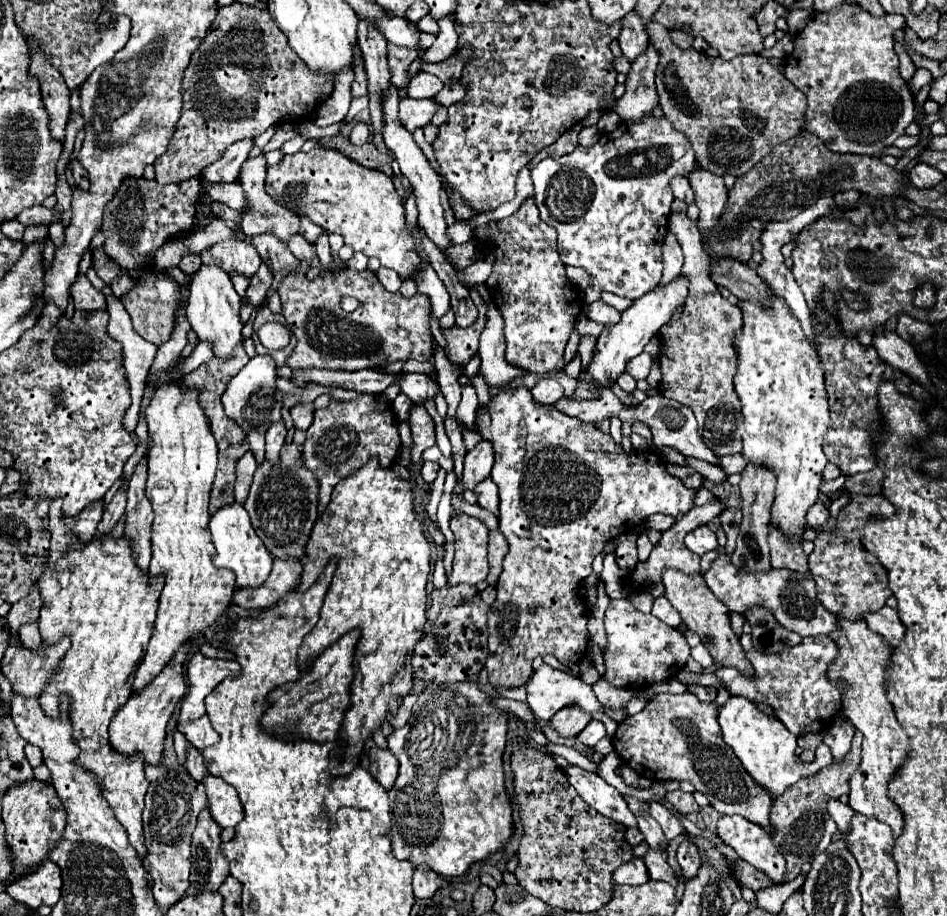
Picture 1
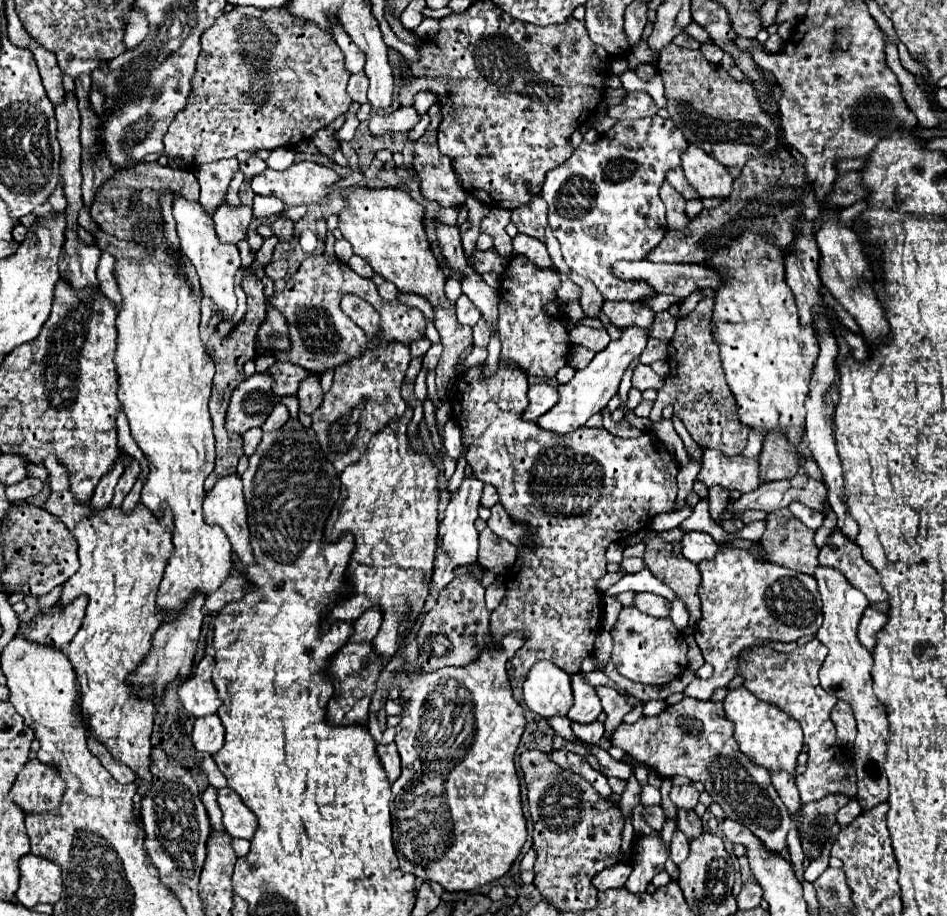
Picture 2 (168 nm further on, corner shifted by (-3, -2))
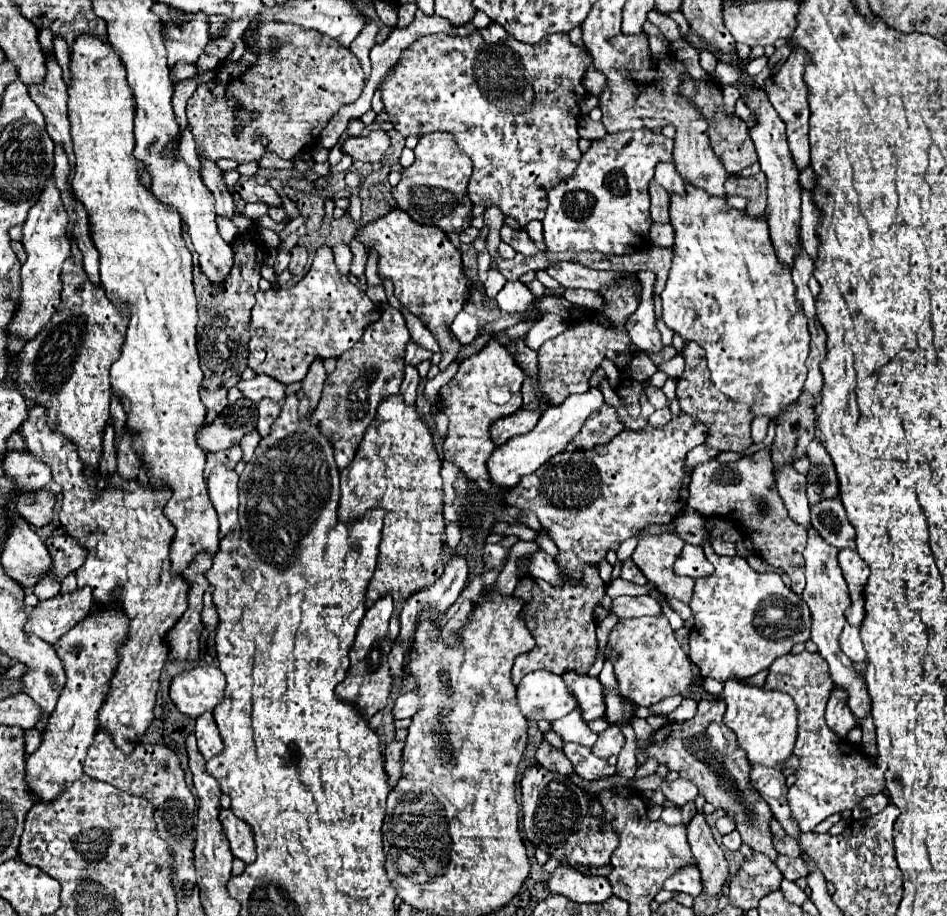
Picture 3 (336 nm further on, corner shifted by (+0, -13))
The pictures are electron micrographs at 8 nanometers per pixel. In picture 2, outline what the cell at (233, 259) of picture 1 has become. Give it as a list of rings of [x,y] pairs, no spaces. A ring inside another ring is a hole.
[[[221,203],[221,207],[215,213],[215,231],[219,235],[219,241],[223,243],[239,243],[247,239],[247,229],[251,223],[251,207],[239,205],[231,207],[227,203]]]

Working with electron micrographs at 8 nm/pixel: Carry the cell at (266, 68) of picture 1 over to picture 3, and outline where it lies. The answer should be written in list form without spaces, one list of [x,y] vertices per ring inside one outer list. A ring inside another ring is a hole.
[[[264,22],[250,38],[258,38],[256,42],[246,42],[246,52],[240,62],[230,64],[222,62],[216,68],[216,76],[212,82],[198,86],[192,98],[188,100],[188,124],[192,128],[196,148],[204,152],[210,160],[234,158],[238,164],[248,160],[260,160],[264,152],[272,150],[280,158],[292,160],[298,152],[316,146],[320,132],[326,128],[330,118],[340,110],[340,106],[354,102],[364,90],[364,72],[358,58],[340,46],[340,42],[332,42],[332,38],[318,34],[316,30],[308,30],[296,24],[280,24],[280,22]],[[244,104],[244,108],[256,114],[256,120],[246,126],[240,134],[236,134],[236,110]],[[262,136],[268,138],[268,144],[262,146]]]

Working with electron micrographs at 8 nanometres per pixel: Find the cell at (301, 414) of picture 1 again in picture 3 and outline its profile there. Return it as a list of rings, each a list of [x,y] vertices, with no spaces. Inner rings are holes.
[[[316,362],[310,366],[304,382],[302,382],[302,388],[304,388],[304,394],[310,398],[310,408],[316,408],[318,406],[318,400],[322,396],[322,386],[324,386],[324,380],[326,380],[326,370],[324,370],[324,362]]]

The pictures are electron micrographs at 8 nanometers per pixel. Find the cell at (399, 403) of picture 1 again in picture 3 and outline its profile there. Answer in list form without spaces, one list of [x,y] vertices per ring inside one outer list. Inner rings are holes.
[[[406,366],[404,382],[402,382],[402,388],[400,388],[400,394],[404,396],[404,402],[406,402],[406,404],[414,404],[414,400],[416,400],[416,388],[418,388],[418,382],[420,382],[418,370],[416,370],[414,366]]]

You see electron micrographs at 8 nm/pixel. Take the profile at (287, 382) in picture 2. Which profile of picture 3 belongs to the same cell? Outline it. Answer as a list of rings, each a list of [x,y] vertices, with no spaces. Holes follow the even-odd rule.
[[[264,374],[252,380],[240,380],[236,386],[252,402],[260,402],[262,398],[272,398],[274,402],[282,402],[286,398],[286,386],[282,382],[274,382],[270,376]]]

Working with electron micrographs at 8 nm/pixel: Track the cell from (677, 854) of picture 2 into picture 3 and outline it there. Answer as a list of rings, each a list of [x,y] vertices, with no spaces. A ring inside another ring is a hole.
[[[686,866],[678,874],[674,874],[672,878],[668,878],[664,882],[664,888],[666,890],[672,890],[672,892],[684,892],[684,894],[690,894],[692,898],[696,898],[702,892],[700,872],[694,870],[692,866]]]

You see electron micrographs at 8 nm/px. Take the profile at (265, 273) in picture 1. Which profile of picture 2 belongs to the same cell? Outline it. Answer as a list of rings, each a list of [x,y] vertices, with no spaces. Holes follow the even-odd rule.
[[[285,259],[273,261],[273,263],[269,263],[269,265],[265,267],[265,275],[267,275],[269,279],[273,279],[273,281],[283,279],[285,273],[287,273],[287,261],[285,261]]]

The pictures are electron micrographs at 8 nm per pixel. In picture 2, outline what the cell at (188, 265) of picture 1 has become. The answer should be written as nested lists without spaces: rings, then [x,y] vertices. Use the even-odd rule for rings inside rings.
[[[235,157],[207,163],[199,167],[199,171],[193,171],[201,185],[201,205],[209,219],[213,219],[215,215],[215,207],[219,207],[219,203],[225,201],[227,187],[237,171],[239,171],[239,161]]]

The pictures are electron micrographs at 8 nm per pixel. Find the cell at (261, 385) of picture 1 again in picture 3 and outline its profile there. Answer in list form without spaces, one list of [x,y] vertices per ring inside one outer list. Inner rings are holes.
[[[240,398],[234,406],[228,406],[224,412],[220,412],[214,422],[200,428],[198,440],[202,450],[208,454],[236,446],[244,434],[256,428],[256,420],[256,404],[248,398]]]

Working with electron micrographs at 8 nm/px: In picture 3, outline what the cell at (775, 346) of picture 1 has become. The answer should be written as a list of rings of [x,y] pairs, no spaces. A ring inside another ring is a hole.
[[[686,184],[684,194],[670,194],[670,224],[674,228],[676,238],[674,238],[674,246],[672,246],[672,266],[670,266],[668,282],[666,282],[664,292],[660,294],[662,308],[664,308],[662,320],[684,342],[698,342],[704,348],[710,378],[720,392],[724,392],[732,400],[748,402],[754,416],[776,418],[784,408],[788,408],[792,402],[796,402],[796,398],[802,394],[802,386],[804,386],[804,378],[806,378],[806,364],[804,362],[806,362],[806,356],[810,352],[810,334],[808,334],[808,320],[804,316],[804,310],[798,308],[798,302],[796,302],[796,288],[792,286],[790,272],[784,270],[784,264],[778,262],[778,258],[776,258],[776,250],[770,242],[766,220],[762,216],[748,216],[746,210],[732,208],[726,202],[726,196],[712,196],[706,190],[700,190],[698,186]]]

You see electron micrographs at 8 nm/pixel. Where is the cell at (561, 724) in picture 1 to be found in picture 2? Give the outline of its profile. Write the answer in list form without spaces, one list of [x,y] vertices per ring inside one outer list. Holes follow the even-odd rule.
[[[575,673],[571,677],[571,685],[573,685],[573,697],[575,697],[575,701],[573,701],[573,707],[569,709],[567,717],[571,721],[583,723],[583,725],[595,721],[597,715],[601,713],[601,701],[599,701],[595,689],[589,683],[585,683],[579,673]]]

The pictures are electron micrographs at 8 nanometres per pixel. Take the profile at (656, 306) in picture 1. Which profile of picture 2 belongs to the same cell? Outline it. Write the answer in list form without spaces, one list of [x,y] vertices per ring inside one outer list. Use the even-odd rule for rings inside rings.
[[[641,327],[623,329],[621,337],[617,341],[611,341],[603,351],[599,351],[593,357],[593,361],[585,369],[577,371],[575,377],[569,383],[557,387],[561,399],[551,411],[547,411],[547,415],[537,419],[539,427],[565,435],[565,433],[571,433],[577,427],[585,425],[595,413],[603,411],[605,405],[611,401],[611,397],[617,393],[621,377],[627,371],[627,367],[643,353],[643,349],[645,349],[645,345],[649,341],[649,333],[651,333],[649,327],[647,329],[641,329]]]

